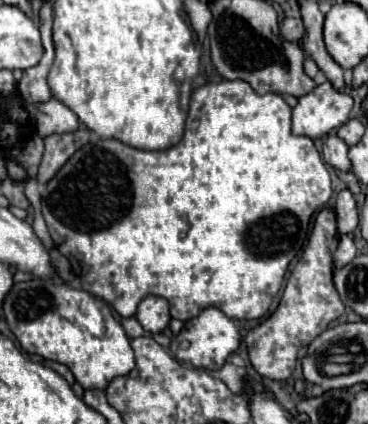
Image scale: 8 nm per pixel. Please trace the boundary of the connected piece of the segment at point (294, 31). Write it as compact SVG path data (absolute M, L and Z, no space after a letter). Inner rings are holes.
M284 19L280 31L282 31L282 37L284 37L284 39L290 39L290 41L298 43L298 41L302 39L302 35L304 35L302 19Z

